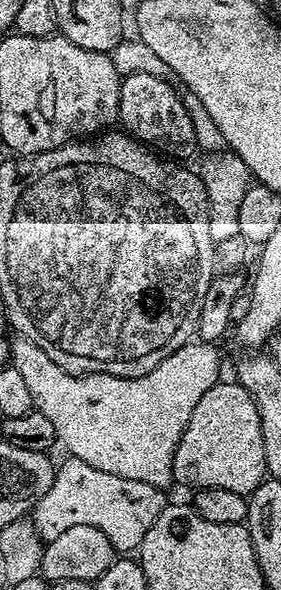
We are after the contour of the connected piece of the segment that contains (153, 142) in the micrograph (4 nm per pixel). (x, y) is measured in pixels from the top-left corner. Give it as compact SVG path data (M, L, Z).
M128 74L119 84L119 122L122 129L137 142L166 156L171 160L187 160L191 153L196 153L193 123L189 118L180 98L180 91L171 87L170 81L147 74Z

